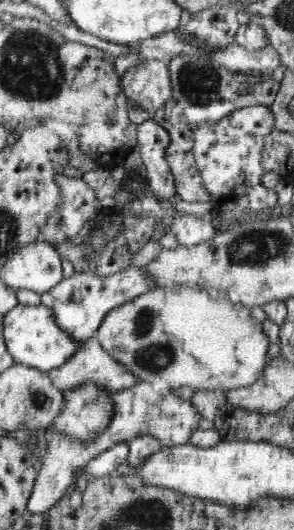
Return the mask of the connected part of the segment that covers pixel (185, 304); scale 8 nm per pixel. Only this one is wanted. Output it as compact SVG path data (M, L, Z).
M174 285L167 289L153 288L112 308L100 322L96 337L110 356L136 373L141 381L172 390L182 386L190 386L196 391L249 386L257 382L270 360L270 339L266 338L263 325L254 318L253 310L233 303L229 298L218 298L206 287Z

